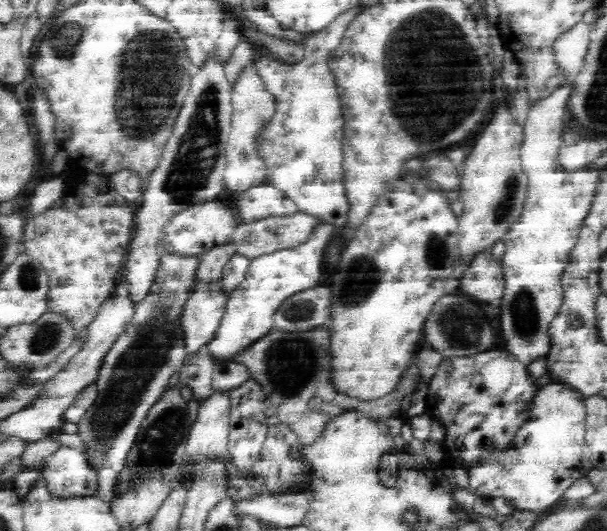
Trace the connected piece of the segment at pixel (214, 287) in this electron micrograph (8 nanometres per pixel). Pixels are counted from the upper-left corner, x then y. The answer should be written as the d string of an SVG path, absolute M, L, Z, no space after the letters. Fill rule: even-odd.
M218 281L196 284L179 312L180 334L186 355L194 355L208 345L223 318L227 295L221 295Z

